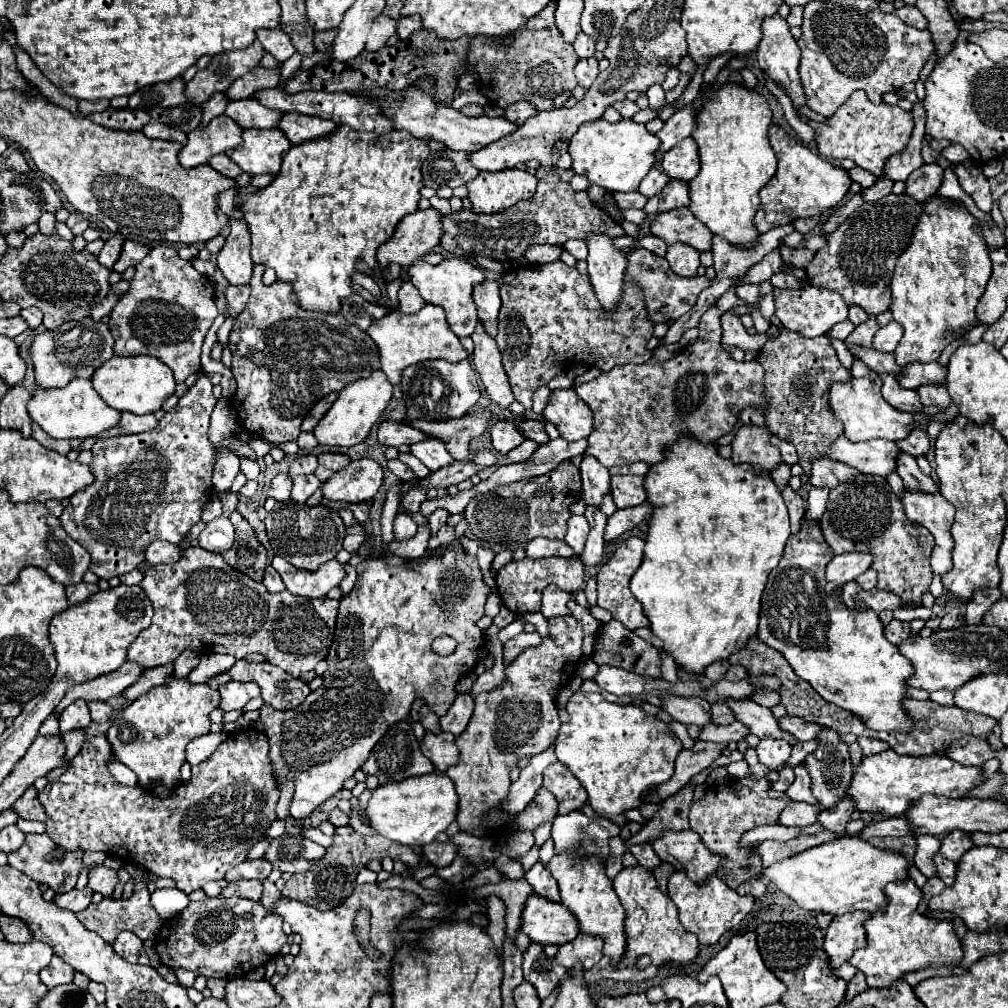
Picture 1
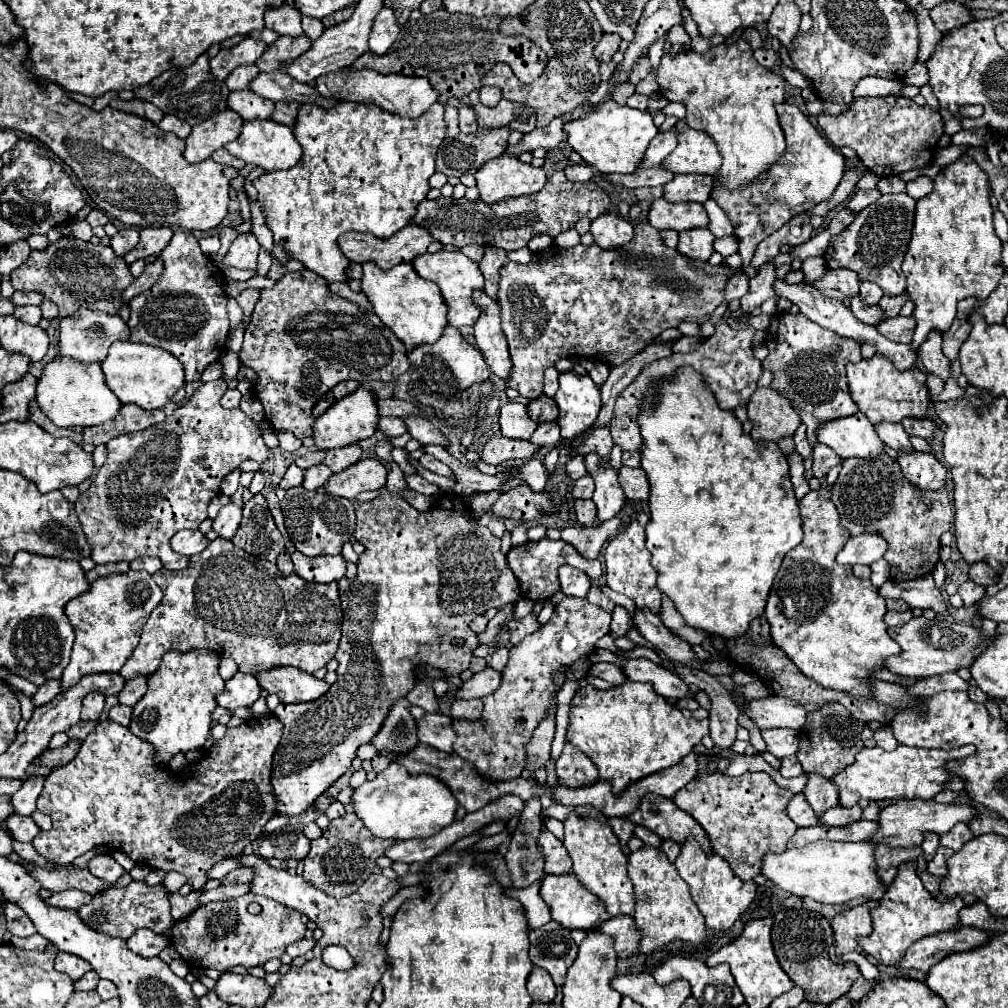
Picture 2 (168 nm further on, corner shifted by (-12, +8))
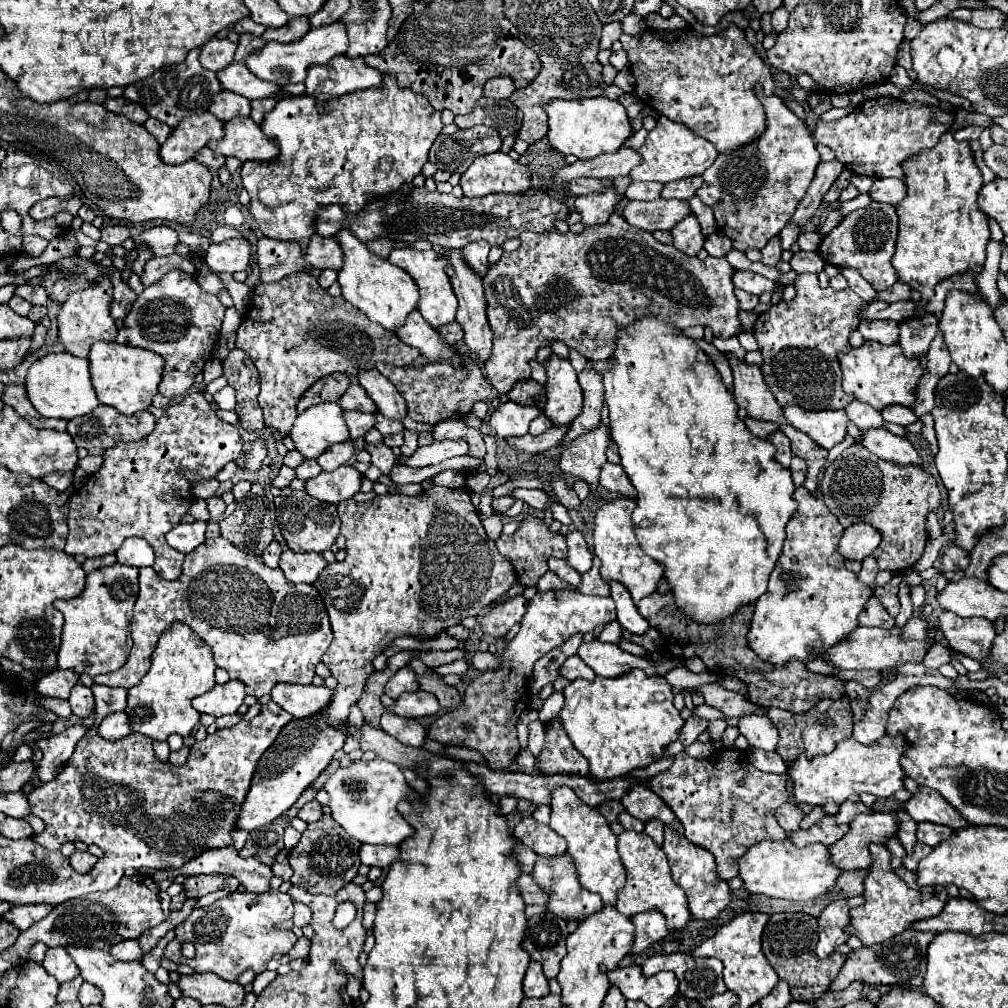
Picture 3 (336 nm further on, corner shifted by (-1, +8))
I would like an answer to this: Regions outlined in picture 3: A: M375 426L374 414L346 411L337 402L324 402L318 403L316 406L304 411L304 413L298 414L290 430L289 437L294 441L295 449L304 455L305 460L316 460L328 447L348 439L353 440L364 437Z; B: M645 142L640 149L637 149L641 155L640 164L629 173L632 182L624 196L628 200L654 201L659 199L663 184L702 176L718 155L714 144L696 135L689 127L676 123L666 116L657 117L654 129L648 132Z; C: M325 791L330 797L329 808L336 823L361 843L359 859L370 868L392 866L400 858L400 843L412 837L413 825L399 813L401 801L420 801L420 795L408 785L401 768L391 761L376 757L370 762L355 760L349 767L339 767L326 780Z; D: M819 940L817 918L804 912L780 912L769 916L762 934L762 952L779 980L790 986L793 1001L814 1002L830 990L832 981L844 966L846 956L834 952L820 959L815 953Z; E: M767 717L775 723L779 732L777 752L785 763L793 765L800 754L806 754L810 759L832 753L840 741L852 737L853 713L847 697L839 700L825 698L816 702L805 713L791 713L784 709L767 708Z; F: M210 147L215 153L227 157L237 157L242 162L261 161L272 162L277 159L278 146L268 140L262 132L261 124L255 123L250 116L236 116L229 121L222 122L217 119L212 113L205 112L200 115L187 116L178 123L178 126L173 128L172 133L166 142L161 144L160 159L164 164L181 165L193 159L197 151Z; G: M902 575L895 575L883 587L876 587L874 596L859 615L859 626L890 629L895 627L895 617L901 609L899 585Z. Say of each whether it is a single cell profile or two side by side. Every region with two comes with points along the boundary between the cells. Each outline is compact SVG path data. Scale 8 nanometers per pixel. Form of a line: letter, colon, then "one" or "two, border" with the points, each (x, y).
A: two, border (344, 410), (343, 418), (351, 438)
B: two, border (632, 181), (656, 181), (662, 184)
C: two, border (361, 844), (370, 843), (378, 845), (387, 843), (398, 846)
D: one
E: one
F: two, border (225, 122), (223, 125), (224, 134), (217, 139), (210, 140), (207, 145)
G: two, border (874, 596), (884, 607), (894, 617)

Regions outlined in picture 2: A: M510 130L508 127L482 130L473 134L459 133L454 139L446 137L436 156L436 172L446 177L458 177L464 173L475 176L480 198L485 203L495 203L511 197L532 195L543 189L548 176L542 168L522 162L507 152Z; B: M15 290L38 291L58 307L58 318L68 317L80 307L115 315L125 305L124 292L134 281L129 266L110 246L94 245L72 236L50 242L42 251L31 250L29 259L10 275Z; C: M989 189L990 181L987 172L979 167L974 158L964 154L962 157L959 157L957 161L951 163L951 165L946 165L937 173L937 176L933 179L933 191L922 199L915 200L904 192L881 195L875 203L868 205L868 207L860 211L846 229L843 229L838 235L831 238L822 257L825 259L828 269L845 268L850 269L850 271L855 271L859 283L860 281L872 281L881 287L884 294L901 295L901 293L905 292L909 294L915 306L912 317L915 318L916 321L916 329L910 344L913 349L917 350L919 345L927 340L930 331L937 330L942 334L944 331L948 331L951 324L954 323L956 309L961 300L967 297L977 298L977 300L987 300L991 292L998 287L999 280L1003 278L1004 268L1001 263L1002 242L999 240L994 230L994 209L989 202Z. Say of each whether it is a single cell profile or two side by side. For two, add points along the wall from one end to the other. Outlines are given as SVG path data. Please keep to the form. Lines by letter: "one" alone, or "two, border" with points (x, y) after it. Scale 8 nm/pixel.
A: two, border (506, 153), (487, 160), (474, 173), (475, 175)
B: one
C: two, border (916, 200), (910, 241), (901, 263), (906, 291)

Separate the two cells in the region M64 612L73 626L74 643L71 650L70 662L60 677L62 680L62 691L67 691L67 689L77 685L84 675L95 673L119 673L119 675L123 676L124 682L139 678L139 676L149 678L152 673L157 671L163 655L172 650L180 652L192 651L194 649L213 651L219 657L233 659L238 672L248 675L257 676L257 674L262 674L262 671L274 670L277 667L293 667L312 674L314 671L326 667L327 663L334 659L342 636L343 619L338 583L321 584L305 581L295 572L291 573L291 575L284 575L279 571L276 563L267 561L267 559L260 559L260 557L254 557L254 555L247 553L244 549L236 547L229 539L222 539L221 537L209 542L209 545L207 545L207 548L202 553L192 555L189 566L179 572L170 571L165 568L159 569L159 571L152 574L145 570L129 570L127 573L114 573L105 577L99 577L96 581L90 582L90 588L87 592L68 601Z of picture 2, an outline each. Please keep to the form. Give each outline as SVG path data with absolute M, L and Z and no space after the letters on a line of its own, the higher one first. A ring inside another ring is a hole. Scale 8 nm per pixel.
M221 537L209 542L202 553L192 555L189 566L182 571L162 568L152 573L152 577L160 587L163 598L143 625L139 644L131 658L119 670L124 682L139 676L149 678L157 671L163 655L172 650L213 651L219 657L233 659L238 672L254 676L277 667L293 667L312 674L334 659L342 636L343 619L336 582L321 584L305 581L295 572L284 575L276 563L254 557L229 539Z
M129 570L99 577L90 582L87 592L68 601L64 612L73 626L74 643L70 662L60 677L62 691L77 685L84 675L119 673L139 644L143 625L162 598L163 593L152 574L145 570Z

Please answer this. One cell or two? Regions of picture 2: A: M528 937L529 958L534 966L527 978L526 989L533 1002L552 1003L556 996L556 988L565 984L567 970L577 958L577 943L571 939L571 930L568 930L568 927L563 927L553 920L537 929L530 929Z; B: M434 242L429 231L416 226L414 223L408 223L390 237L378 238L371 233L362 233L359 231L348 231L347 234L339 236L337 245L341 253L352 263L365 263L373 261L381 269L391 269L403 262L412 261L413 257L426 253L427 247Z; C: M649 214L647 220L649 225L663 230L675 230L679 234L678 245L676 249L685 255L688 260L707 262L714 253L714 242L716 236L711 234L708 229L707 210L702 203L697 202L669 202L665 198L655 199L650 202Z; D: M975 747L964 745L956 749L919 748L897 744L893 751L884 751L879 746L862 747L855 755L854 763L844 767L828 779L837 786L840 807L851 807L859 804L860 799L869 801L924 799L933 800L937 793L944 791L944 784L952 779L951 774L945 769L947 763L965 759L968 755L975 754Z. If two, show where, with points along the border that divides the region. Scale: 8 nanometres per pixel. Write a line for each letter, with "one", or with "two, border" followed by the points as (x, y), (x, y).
A: two, border (534, 966), (544, 968), (556, 987)
B: one
C: two, border (707, 227), (698, 226), (678, 232)
D: one

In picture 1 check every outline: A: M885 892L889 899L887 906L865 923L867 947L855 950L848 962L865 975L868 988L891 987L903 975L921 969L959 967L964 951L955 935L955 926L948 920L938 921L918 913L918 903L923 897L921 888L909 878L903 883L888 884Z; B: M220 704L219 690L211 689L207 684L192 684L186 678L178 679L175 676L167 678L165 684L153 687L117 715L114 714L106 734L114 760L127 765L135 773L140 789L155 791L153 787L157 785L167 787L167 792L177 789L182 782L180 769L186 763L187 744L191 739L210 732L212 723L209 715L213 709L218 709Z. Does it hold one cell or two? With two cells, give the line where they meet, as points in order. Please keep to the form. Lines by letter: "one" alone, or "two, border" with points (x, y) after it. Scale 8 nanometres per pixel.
A: one
B: one

